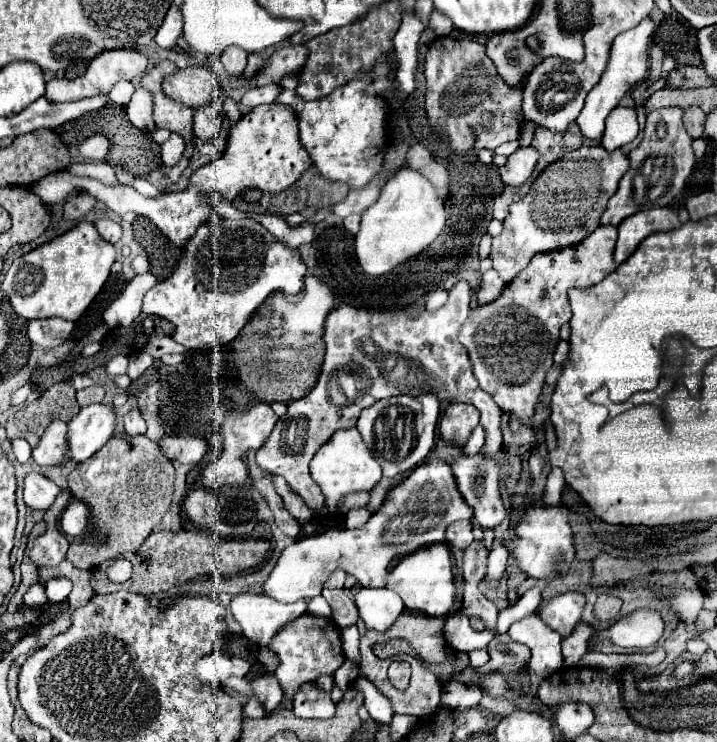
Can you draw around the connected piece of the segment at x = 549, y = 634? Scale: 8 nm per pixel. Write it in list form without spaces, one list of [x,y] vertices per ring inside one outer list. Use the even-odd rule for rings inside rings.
[[[532,613],[522,620],[515,622],[508,630],[508,635],[530,647],[532,659],[528,663],[530,671],[538,673],[540,677],[552,675],[552,671],[562,667],[562,651],[560,651],[560,633],[550,629],[536,613]]]

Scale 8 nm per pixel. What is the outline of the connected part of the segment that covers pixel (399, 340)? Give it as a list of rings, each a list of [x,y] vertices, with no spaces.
[[[466,281],[456,283],[450,289],[450,299],[448,303],[438,309],[436,313],[424,311],[420,317],[410,319],[404,315],[404,311],[366,311],[366,309],[356,309],[350,305],[340,305],[336,307],[326,321],[326,329],[324,329],[324,343],[326,343],[326,357],[322,363],[322,373],[318,377],[318,383],[314,385],[314,389],[304,395],[298,401],[292,401],[288,405],[288,413],[284,417],[280,417],[280,421],[276,423],[272,435],[266,439],[266,443],[256,451],[256,461],[262,469],[282,475],[288,481],[290,491],[294,491],[296,495],[300,495],[304,499],[304,503],[312,509],[312,511],[322,511],[324,505],[324,495],[320,491],[320,487],[312,481],[308,465],[312,461],[312,457],[316,455],[316,451],[338,431],[338,429],[350,429],[356,427],[356,421],[360,417],[360,411],[370,407],[374,401],[380,401],[380,381],[376,383],[374,375],[370,379],[370,361],[386,361],[386,357],[390,355],[398,355],[402,359],[408,361],[416,361],[422,371],[426,373],[426,379],[434,383],[434,391],[438,393],[438,397],[442,401],[462,401],[462,403],[470,403],[480,411],[480,423],[486,429],[486,443],[480,449],[480,453],[484,453],[486,457],[496,455],[502,451],[502,431],[500,431],[500,417],[502,411],[496,405],[496,401],[492,399],[492,395],[488,395],[484,389],[480,389],[478,381],[474,379],[472,373],[472,363],[468,359],[468,353],[464,349],[464,345],[458,341],[458,331],[464,323],[464,319],[468,317],[470,311],[470,301],[472,301],[472,287]]]

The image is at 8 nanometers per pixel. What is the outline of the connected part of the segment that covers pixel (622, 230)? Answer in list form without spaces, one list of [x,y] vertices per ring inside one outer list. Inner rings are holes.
[[[672,207],[644,209],[624,219],[618,225],[618,243],[614,251],[616,263],[624,263],[648,235],[656,231],[672,231],[678,229],[680,225],[682,223],[678,219],[678,213]]]

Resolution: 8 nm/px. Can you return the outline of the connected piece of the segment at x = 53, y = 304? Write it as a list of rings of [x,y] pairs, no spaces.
[[[80,221],[64,235],[16,259],[2,281],[2,289],[14,311],[24,319],[62,317],[66,321],[78,321],[100,293],[114,261],[114,245],[98,235],[94,223]]]

